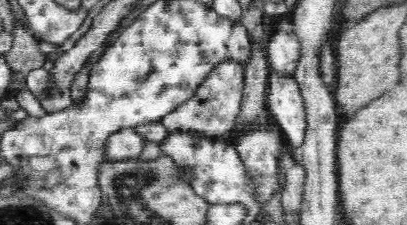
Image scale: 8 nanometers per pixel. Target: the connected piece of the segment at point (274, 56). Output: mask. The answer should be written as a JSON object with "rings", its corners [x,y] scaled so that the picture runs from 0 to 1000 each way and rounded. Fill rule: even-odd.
{"rings":[[[678,147],[654,204],[661,298],[690,333],[720,333],[735,276],[740,218],[725,147]]]}

